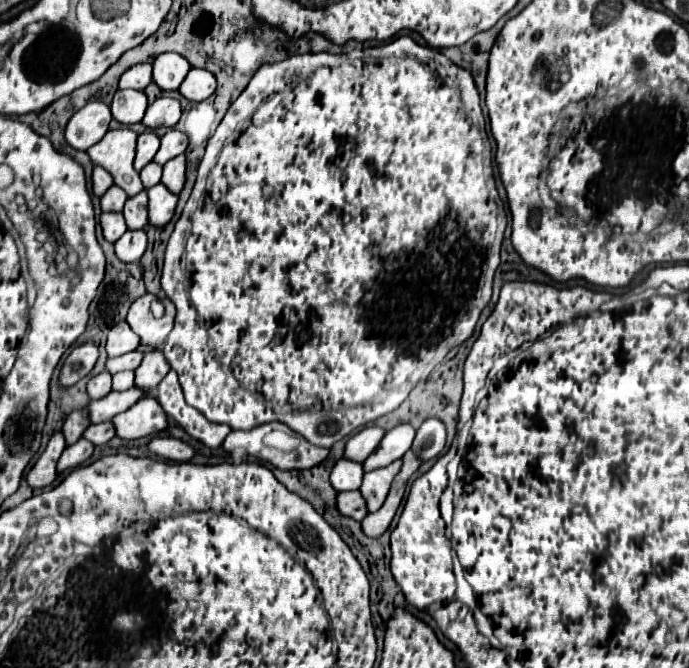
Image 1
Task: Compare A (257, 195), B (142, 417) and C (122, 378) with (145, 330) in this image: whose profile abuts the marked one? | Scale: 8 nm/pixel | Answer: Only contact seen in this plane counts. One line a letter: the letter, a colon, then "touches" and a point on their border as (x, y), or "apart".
A: touches (167, 338)
B: apart
C: apart

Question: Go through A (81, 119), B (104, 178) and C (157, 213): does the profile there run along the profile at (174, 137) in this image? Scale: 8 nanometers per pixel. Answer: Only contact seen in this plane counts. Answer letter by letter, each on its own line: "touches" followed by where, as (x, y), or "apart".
A: apart
B: apart
C: apart

